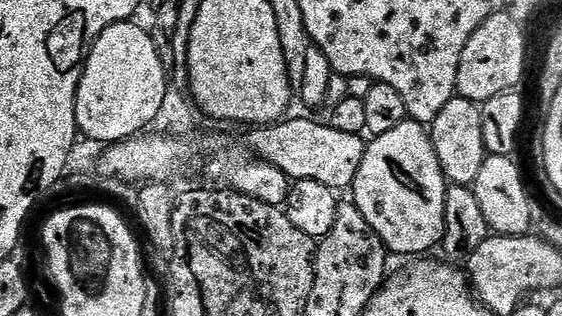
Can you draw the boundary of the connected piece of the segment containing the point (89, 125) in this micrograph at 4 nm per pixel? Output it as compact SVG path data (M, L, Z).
M130 19L107 27L107 31L103 31L103 35L99 35L99 39L95 39L89 52L89 58L85 61L85 70L80 83L77 84L75 115L78 130L84 136L86 133L93 141L120 143L148 130L145 128L154 124L170 85L167 80L166 62L156 50L150 30L145 25L144 27L136 25L135 22L136 20Z

